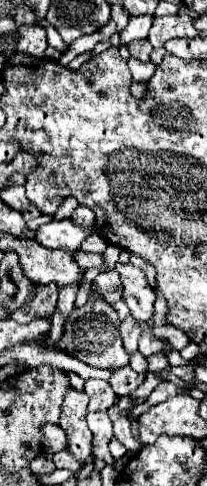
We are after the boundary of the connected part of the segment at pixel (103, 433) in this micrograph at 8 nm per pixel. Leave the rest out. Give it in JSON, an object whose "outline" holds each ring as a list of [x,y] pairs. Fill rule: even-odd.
{"outline":[[[87,413],[87,425],[93,433],[93,457],[114,465],[115,459],[109,453],[109,443],[113,437],[113,425],[111,425],[109,415],[107,413]]]}

